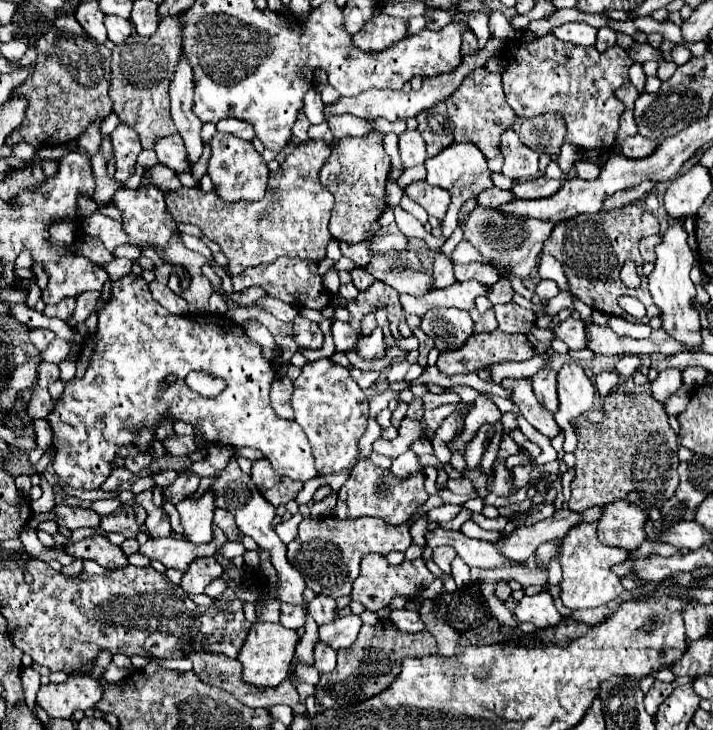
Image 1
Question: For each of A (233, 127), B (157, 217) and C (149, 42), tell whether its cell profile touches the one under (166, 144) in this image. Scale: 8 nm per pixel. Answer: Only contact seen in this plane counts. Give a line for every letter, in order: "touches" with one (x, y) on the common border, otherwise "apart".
A: apart
B: apart
C: touches (163, 137)

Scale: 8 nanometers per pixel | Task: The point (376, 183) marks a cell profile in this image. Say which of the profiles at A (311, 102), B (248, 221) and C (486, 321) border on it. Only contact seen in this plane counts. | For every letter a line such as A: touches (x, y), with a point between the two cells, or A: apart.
A: apart
B: touches (329, 191)
C: apart

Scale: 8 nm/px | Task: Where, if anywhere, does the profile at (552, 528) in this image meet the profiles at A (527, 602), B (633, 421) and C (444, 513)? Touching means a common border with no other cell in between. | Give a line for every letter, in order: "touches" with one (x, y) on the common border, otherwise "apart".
A: apart
B: touches (574, 509)
C: apart

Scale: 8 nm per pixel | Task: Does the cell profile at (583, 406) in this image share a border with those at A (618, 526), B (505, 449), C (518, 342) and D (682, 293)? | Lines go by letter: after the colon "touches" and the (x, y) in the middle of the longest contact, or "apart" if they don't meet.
A: apart
B: apart
C: apart
D: apart

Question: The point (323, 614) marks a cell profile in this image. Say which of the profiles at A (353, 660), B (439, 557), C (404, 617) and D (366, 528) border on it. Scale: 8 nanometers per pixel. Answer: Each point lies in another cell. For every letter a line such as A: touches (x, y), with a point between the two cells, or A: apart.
A: apart
B: apart
C: apart
D: touches (326, 595)

